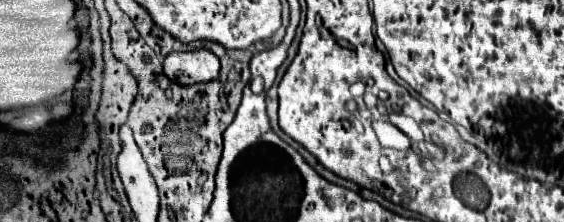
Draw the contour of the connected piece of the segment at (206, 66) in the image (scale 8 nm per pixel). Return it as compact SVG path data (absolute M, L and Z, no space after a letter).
M199 48L193 52L171 52L163 60L163 72L179 84L209 82L219 74L219 58L209 48Z

